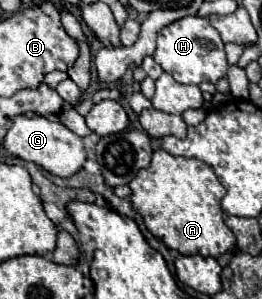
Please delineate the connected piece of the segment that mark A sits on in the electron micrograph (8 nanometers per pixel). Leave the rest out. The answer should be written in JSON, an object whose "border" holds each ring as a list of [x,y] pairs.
{"border":[[[158,147],[152,153],[152,163],[140,169],[130,183],[130,203],[144,219],[146,229],[162,239],[170,249],[182,255],[218,257],[234,249],[234,233],[224,225],[220,201],[226,193],[222,183],[216,179],[210,165],[198,159],[176,157]]]}

